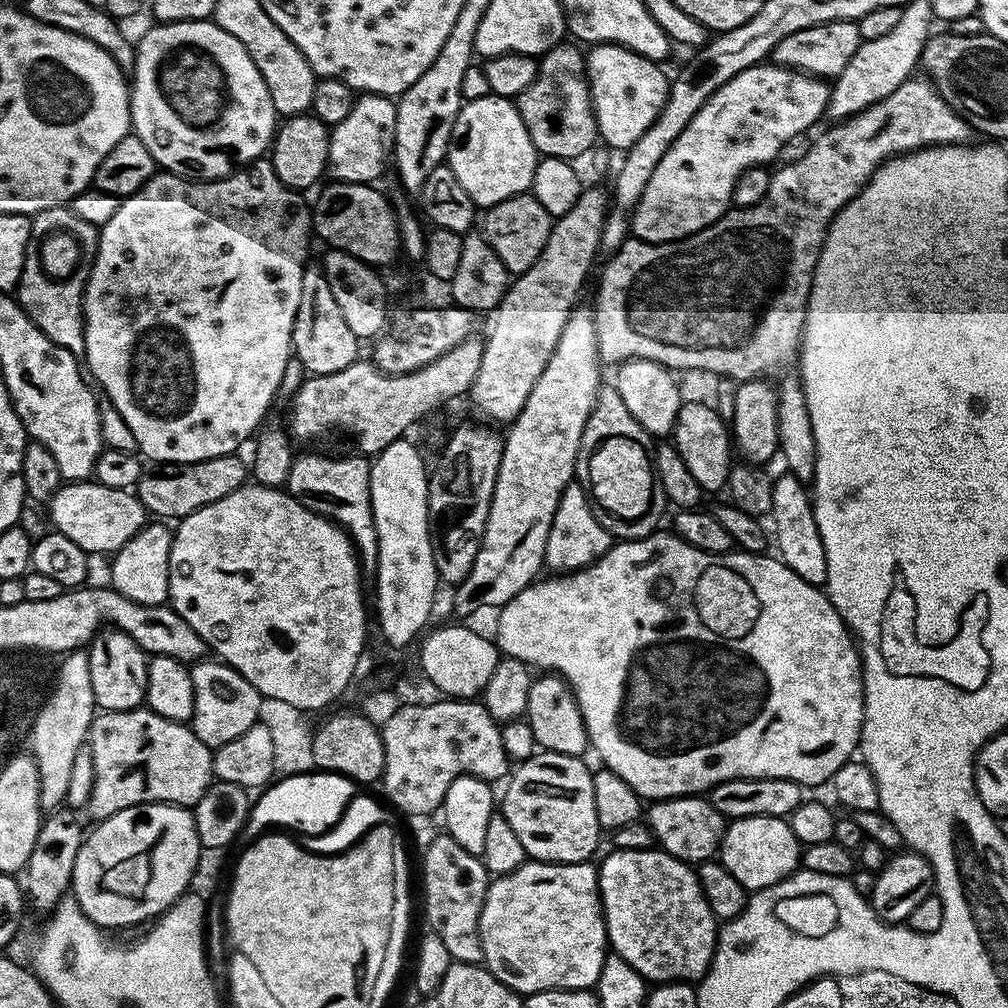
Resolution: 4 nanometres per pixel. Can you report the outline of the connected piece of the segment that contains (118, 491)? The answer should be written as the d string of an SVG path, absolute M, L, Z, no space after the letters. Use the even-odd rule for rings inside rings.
M95 479L61 483L60 488L46 505L50 524L70 542L89 554L108 552L115 554L146 523L146 513L135 491L127 488L111 488L97 484ZM52 515L52 516L51 516Z

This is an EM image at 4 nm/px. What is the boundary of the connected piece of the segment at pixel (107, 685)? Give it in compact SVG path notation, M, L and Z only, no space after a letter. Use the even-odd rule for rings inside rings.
M115 626L96 633L87 645L90 662L90 686L94 686L97 709L105 712L125 712L141 707L148 694L148 661L144 649L139 648L125 632Z

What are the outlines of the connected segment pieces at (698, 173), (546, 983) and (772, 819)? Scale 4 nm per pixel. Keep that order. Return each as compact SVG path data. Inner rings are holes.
M761 62L749 68L741 67L739 71L740 73L738 73L737 76L734 76L734 74L729 75L726 86L719 88L719 90L697 110L694 114L694 118L682 130L682 134L666 150L662 162L658 162L658 166L654 170L654 174L646 186L646 190L642 190L642 198L640 199L639 206L632 212L632 227L630 232L635 239L645 240L651 244L667 244L669 240L680 240L683 236L692 236L695 232L701 232L703 228L710 226L715 220L719 220L725 212L729 211L730 205L732 204L732 191L734 190L734 186L738 182L738 178L747 168L771 165L771 160L774 159L795 136L800 136L807 128L814 127L815 124L819 122L820 116L822 120L822 117L827 113L830 88L821 77L813 76L795 68L786 68L784 65L775 62Z
M525 859L518 870L507 872L505 876L495 877L488 885L488 893L482 906L480 915L480 941L484 951L483 963L489 972L493 972L507 988L517 994L531 994L534 992L545 992L555 988L586 988L595 989L604 957L609 951L608 931L604 928L604 907L600 904L600 874L597 865L592 862L583 864L551 864L545 860Z
M755 816L731 821L720 839L720 863L749 890L774 886L782 882L802 864L802 845L783 816Z

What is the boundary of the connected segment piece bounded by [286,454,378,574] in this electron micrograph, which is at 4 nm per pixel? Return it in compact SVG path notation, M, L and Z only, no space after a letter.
M359 454L351 455L341 460L331 460L328 456L297 455L292 462L286 490L312 512L339 524L351 536L363 571L372 574L376 570L378 554L378 531L371 508L372 465Z

